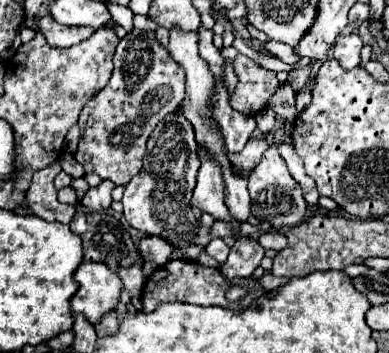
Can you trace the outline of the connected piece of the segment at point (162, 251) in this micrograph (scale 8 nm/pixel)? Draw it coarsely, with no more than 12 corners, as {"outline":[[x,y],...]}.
{"outline":[[143,238],[141,258],[165,266],[173,246],[163,238]]}

